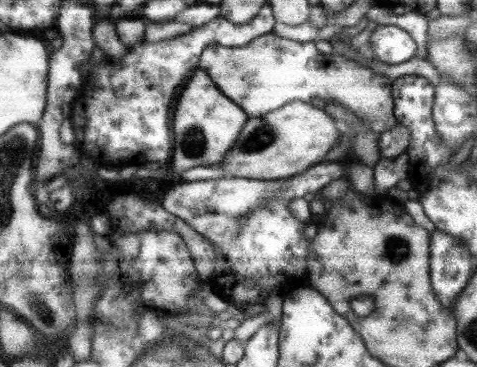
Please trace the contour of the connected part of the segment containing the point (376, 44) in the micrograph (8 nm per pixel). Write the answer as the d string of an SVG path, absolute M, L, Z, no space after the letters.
M377 26L369 41L374 58L387 64L407 62L417 52L417 43L412 39L412 36L398 26Z

